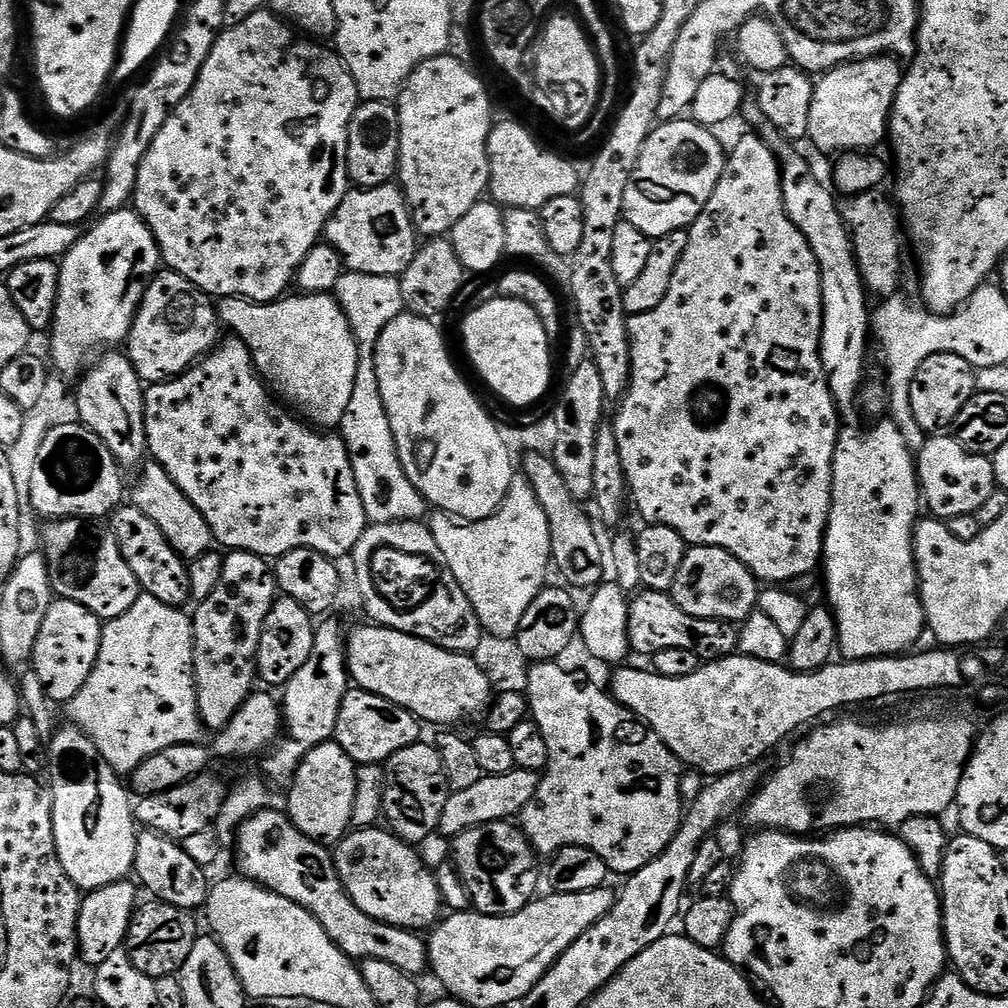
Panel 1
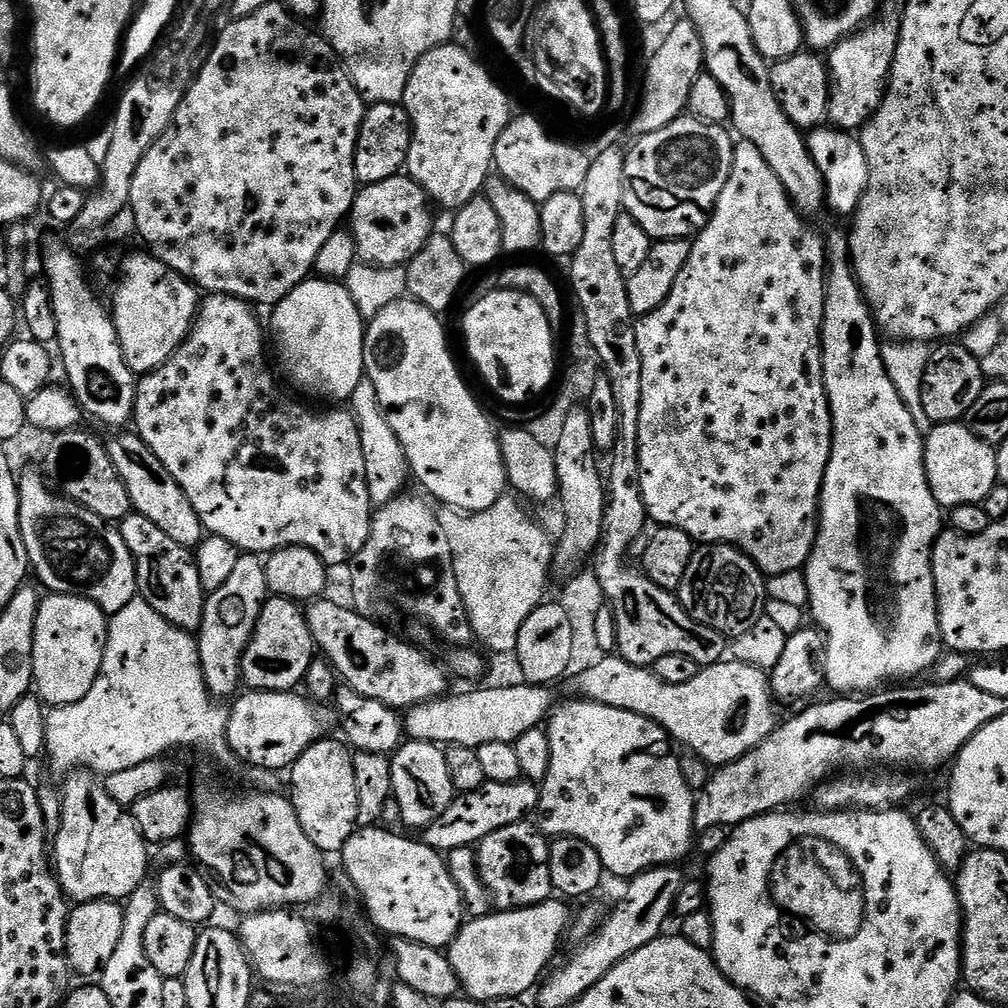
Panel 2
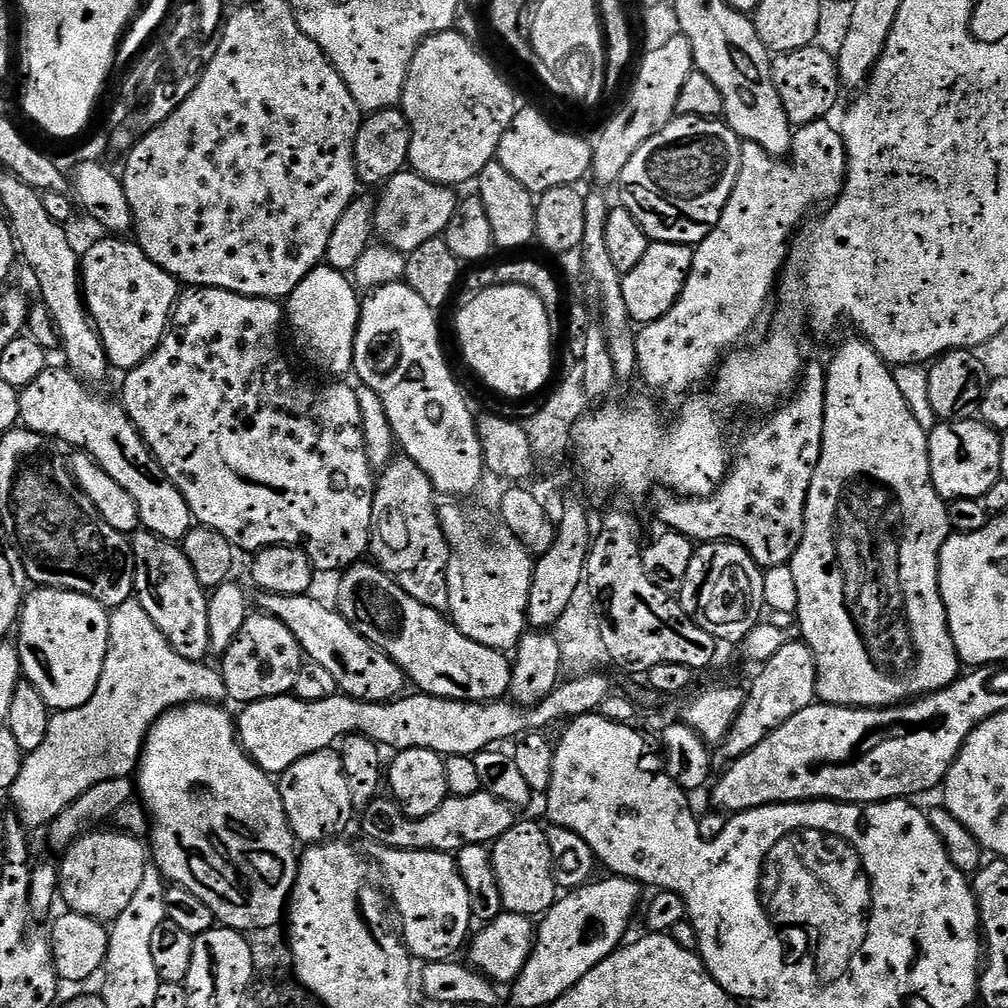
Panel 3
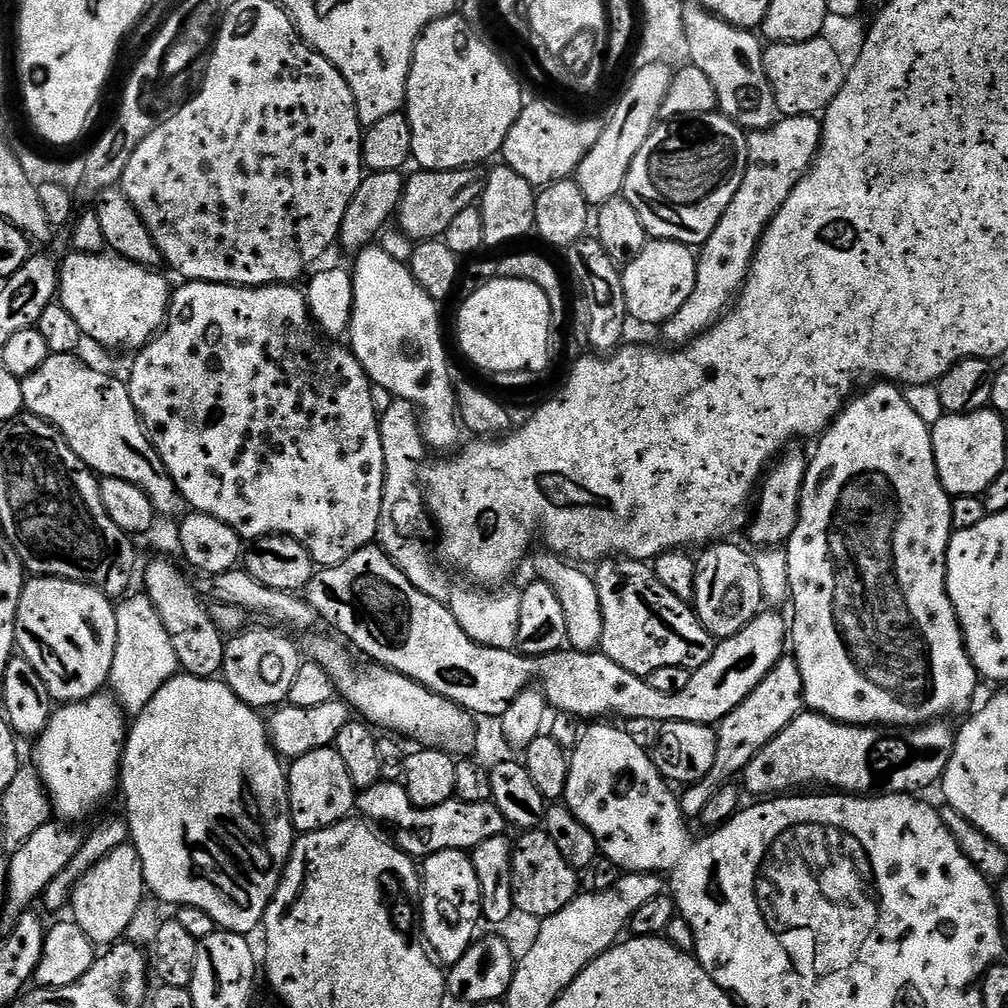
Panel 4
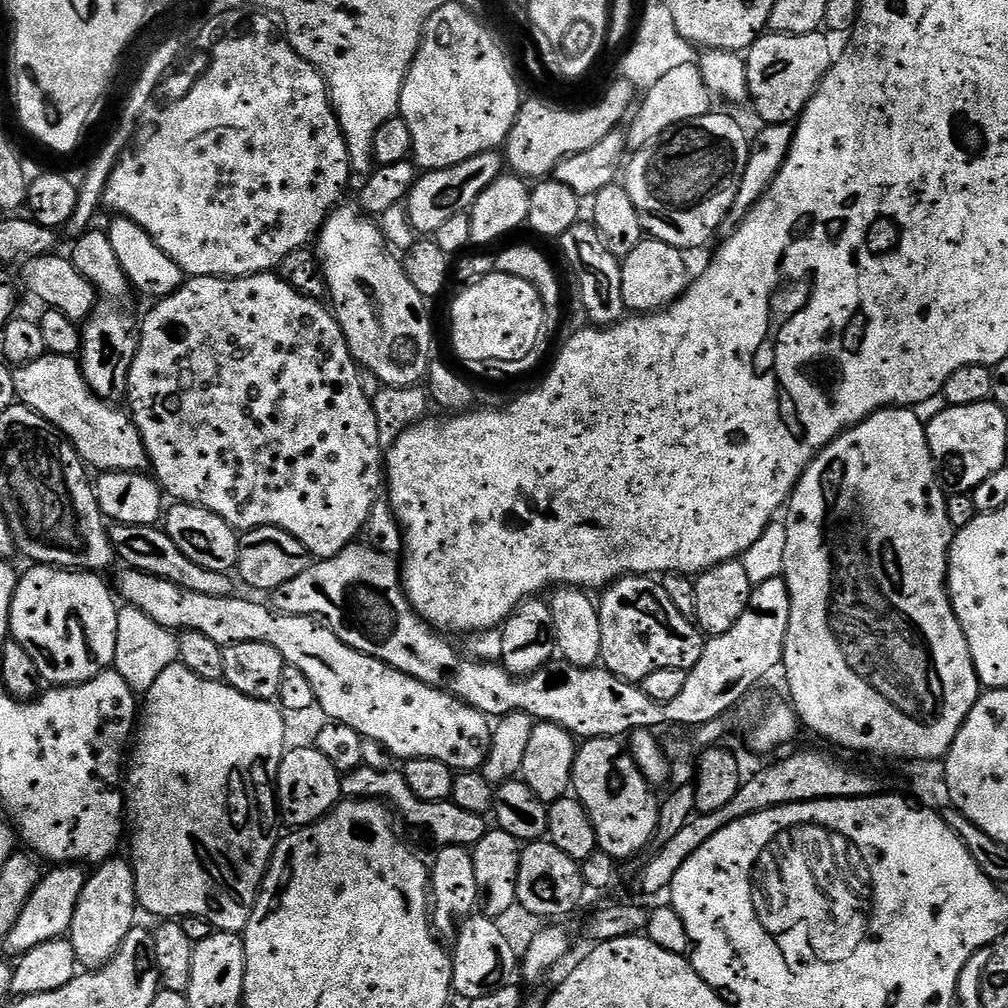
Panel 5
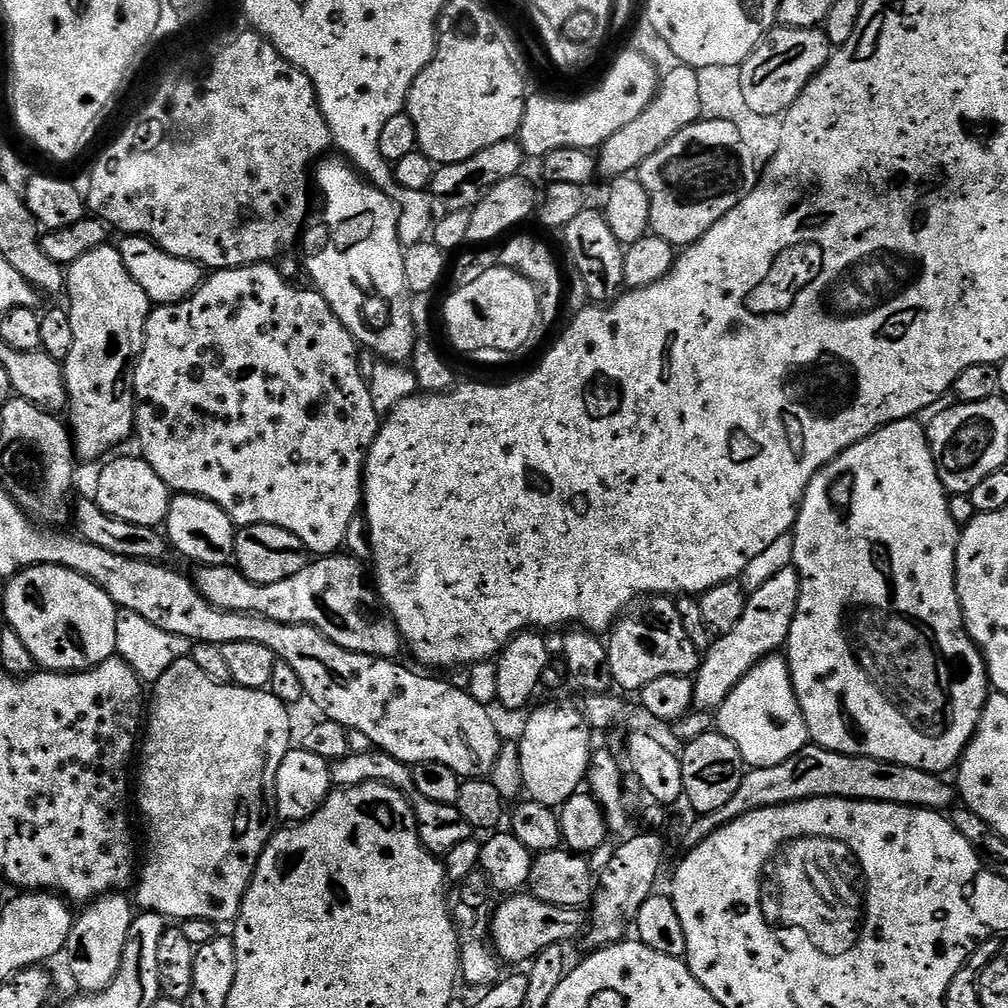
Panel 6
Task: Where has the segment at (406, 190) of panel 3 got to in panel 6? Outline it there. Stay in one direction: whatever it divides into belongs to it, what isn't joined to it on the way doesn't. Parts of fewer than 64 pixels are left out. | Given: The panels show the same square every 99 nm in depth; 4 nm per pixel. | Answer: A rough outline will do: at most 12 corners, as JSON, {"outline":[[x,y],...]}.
{"outline":[[519,139],[439,165],[430,195],[444,212],[475,208],[521,175]]}

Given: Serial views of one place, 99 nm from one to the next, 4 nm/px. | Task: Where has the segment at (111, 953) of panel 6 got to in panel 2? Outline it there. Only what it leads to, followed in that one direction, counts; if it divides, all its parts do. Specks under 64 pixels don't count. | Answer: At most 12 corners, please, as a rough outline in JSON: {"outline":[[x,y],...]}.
{"outline":[[97,773],[69,775],[54,871],[69,901],[124,902],[149,845]]}

